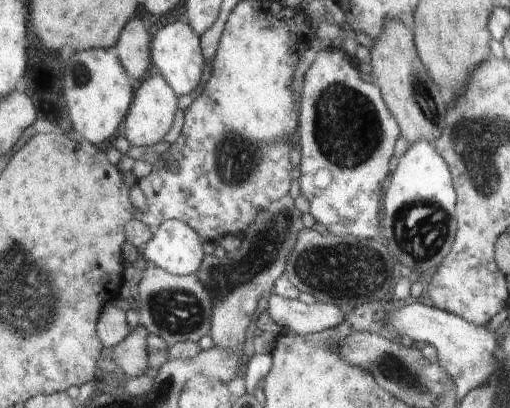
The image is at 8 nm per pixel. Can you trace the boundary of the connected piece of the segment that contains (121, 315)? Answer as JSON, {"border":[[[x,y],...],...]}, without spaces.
{"border":[[[113,304],[104,306],[99,315],[99,324],[97,324],[97,334],[99,334],[99,340],[103,342],[103,346],[113,348],[129,333],[126,312]]]}

